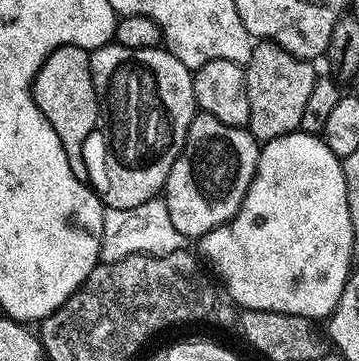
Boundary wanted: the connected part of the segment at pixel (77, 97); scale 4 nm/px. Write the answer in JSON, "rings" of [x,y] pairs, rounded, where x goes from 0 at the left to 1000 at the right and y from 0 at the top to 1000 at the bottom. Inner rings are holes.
{"rings":[[[206,125],[150,136],[117,172],[86,238],[106,305],[145,343],[178,407],[189,454],[212,499],[242,507],[251,493],[234,438],[234,404],[284,321],[279,274],[256,233],[248,141]]]}

